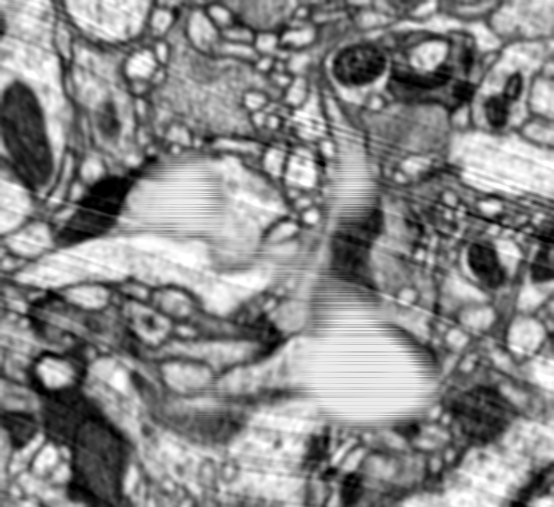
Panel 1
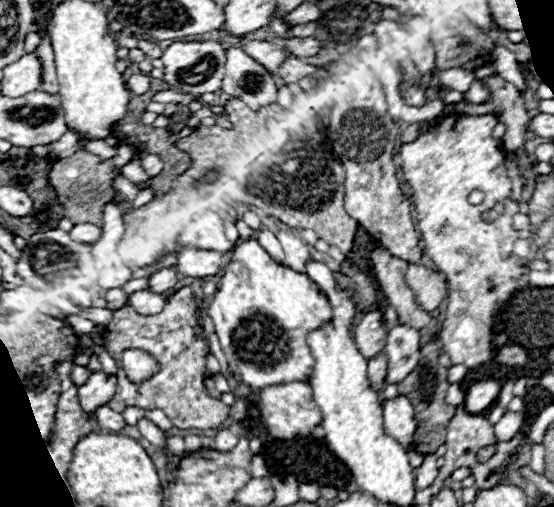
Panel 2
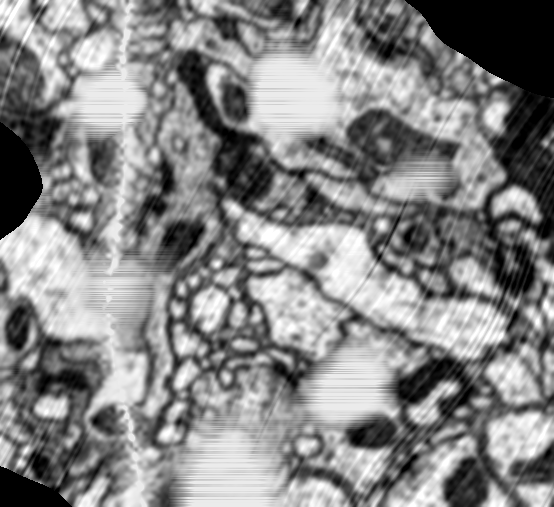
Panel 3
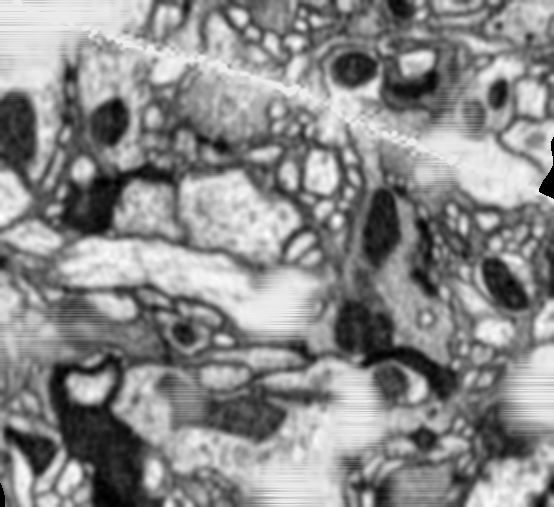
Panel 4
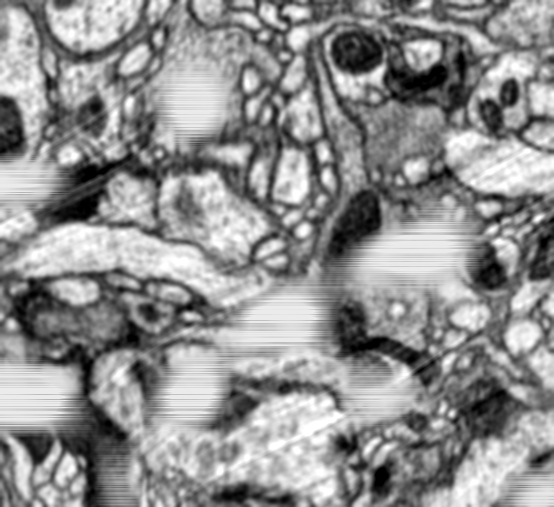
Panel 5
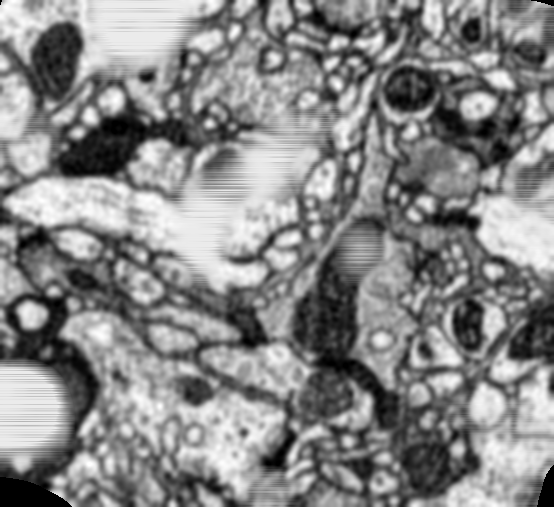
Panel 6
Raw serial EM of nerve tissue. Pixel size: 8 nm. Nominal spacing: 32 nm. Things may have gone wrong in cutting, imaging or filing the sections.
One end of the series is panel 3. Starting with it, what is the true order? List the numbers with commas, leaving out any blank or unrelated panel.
3, 4, 5, 1, 6, 2

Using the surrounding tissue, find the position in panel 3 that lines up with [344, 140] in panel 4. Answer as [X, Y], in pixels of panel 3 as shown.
[175, 330]

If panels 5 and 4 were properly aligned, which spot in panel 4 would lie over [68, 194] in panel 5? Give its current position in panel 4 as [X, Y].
[83, 209]

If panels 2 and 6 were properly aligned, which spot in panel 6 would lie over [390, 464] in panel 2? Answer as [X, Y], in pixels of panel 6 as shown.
[43, 210]

